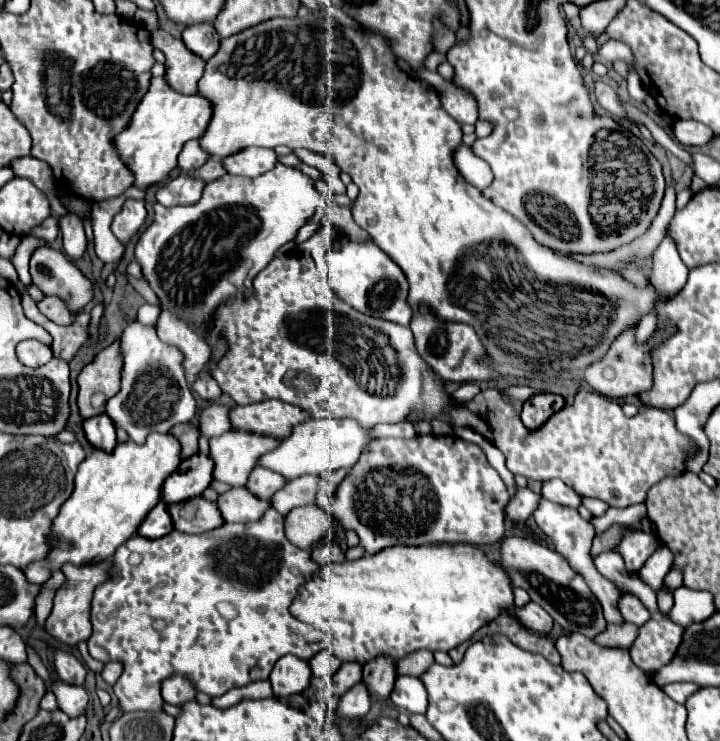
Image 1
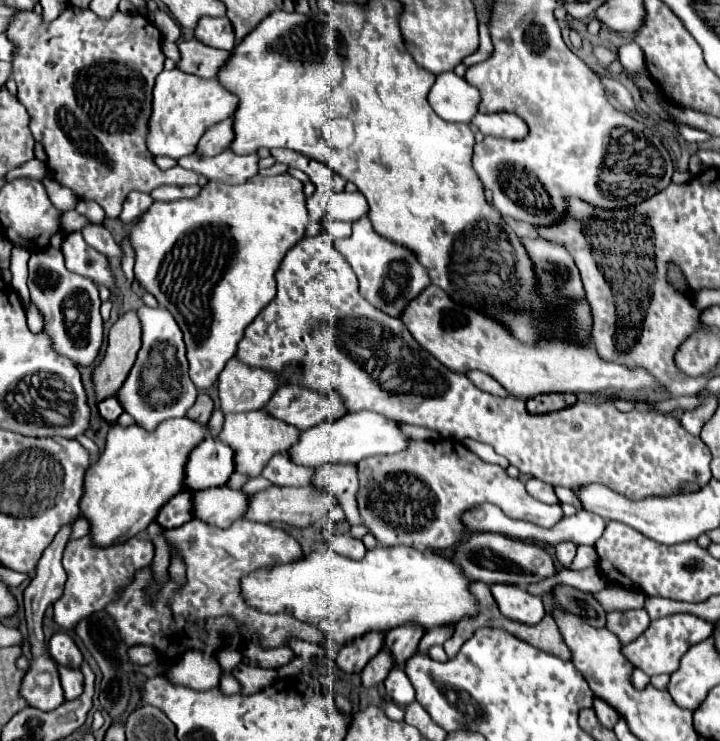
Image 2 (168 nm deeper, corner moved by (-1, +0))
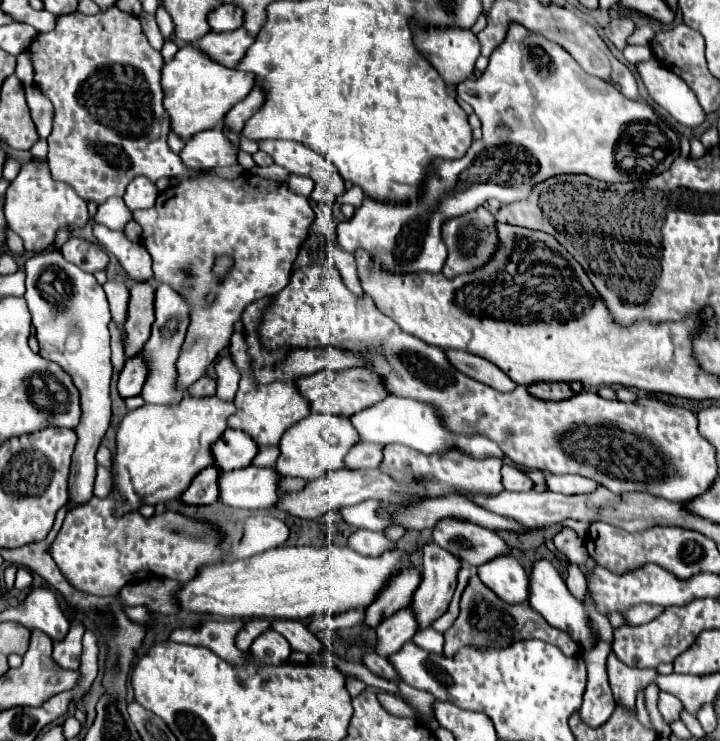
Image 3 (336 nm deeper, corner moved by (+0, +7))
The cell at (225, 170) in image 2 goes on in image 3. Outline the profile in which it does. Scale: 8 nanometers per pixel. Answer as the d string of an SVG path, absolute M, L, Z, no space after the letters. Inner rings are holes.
M220 128L198 132L186 142L180 154L182 162L192 170L212 170L238 164L238 148Z

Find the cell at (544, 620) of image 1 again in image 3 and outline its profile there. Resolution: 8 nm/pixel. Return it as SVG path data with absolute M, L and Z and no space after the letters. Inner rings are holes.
M500 556L478 568L480 580L508 604L528 602L528 574L512 556Z

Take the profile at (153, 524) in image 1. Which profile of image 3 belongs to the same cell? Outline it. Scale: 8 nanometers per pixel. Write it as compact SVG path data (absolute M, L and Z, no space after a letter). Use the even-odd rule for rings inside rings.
M208 466L200 472L200 476L194 478L194 482L188 486L188 490L180 496L182 504L188 506L204 506L218 500L218 468Z

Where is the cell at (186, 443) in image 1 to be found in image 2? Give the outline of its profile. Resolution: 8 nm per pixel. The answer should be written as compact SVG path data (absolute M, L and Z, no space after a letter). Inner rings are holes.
M199 393L195 405L187 411L187 417L195 419L199 423L207 423L211 413L213 413L213 399L207 393Z

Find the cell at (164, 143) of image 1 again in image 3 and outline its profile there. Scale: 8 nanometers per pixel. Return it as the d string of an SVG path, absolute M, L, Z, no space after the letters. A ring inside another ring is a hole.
M184 46L176 52L176 56L164 64L162 68L162 90L164 90L164 108L170 116L170 130L180 138L188 140L196 132L216 128L226 112L254 86L252 74L244 74L238 70L224 68L204 56L194 46Z

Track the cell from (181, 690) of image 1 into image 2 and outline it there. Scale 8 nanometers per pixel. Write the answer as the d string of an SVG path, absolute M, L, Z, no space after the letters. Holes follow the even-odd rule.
M187 651L177 663L173 663L167 669L167 675L173 683L205 691L219 683L221 665L215 655L205 655L201 651Z

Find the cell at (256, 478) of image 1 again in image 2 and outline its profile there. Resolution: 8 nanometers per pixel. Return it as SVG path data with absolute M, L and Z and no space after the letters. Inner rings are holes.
M277 453L267 463L267 467L265 467L265 471L261 475L265 479L269 479L273 485L279 485L279 487L285 487L285 485L303 487L305 483L313 481L315 469L293 463L287 453Z

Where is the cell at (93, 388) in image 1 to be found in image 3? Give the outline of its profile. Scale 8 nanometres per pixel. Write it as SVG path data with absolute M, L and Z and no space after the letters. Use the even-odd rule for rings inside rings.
M148 282L134 284L130 288L128 316L124 322L124 356L136 356L150 336L150 326L154 322L154 288Z

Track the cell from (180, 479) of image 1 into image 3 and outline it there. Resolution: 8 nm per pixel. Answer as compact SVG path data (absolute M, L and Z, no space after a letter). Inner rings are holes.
M226 428L224 434L212 446L212 464L220 472L230 472L238 468L246 468L250 460L256 456L256 442L240 430Z

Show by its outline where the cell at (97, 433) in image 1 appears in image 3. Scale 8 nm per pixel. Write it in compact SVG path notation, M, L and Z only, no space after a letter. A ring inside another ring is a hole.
M138 354L134 358L128 358L120 376L118 376L118 384L116 384L120 398L138 396L144 380L146 380L146 366L142 362L142 356Z

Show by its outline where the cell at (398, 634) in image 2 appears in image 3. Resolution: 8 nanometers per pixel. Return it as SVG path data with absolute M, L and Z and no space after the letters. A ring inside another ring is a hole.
M426 544L424 546L424 562L422 562L422 582L420 586L416 588L414 596L412 596L412 602L410 602L410 610L412 614L416 616L416 622L418 622L418 630L422 628L428 628L432 626L432 622L436 618L440 618L450 600L452 600L452 594L454 594L454 588L456 588L456 574L460 570L460 560L456 560L450 552L444 552L440 546L436 544Z

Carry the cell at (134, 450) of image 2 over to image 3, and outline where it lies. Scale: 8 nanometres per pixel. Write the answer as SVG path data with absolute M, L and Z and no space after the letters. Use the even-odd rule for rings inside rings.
M188 394L174 408L144 404L142 408L130 410L116 432L116 454L112 458L112 492L120 498L120 504L114 508L114 516L122 516L132 510L138 512L144 504L156 506L178 498L188 488L192 478L212 464L210 448L226 430L226 420L232 412L236 412L232 402L222 402L216 396L194 398Z

